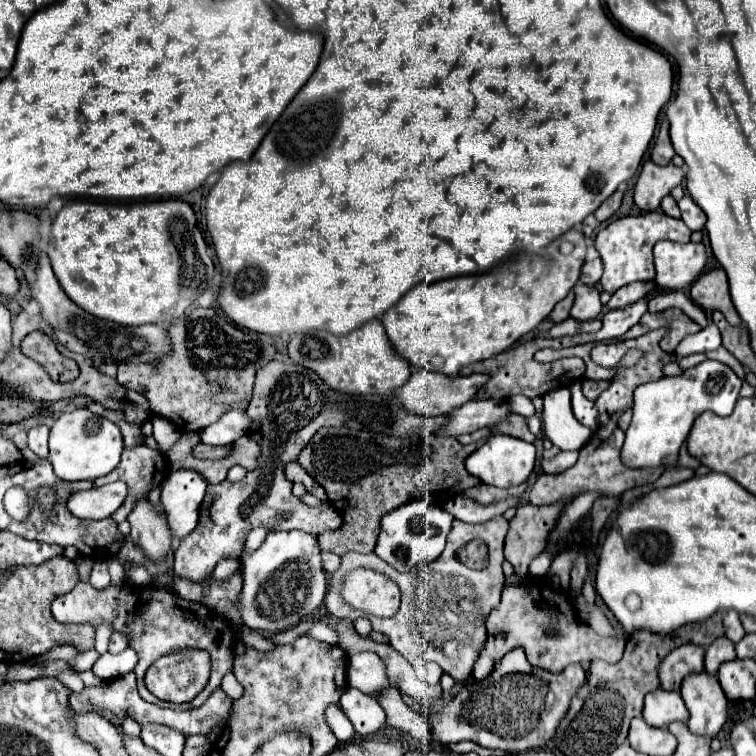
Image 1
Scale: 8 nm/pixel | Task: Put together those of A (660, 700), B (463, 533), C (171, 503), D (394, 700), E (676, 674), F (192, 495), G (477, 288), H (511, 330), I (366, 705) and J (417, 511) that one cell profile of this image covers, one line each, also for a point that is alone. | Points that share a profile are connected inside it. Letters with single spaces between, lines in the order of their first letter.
A
B
C F
D
E
G H
I
J

